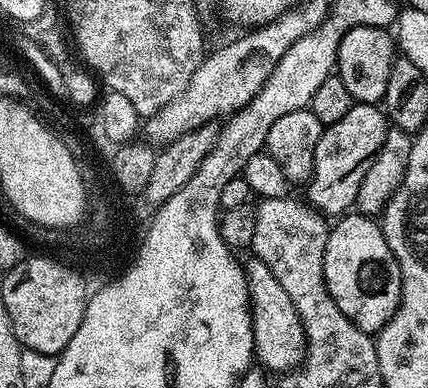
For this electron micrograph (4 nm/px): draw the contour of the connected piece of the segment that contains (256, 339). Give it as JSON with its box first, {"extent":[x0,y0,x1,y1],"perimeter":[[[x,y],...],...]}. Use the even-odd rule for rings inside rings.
{"extent":[246,258,307,372],"perimeter":[[[252,258],[246,264],[248,278],[248,295],[252,310],[252,340],[255,359],[265,365],[265,369],[286,372],[299,367],[307,356],[307,336],[304,333],[304,322],[296,313],[294,302],[286,290],[274,278],[266,262],[259,258]]]}

